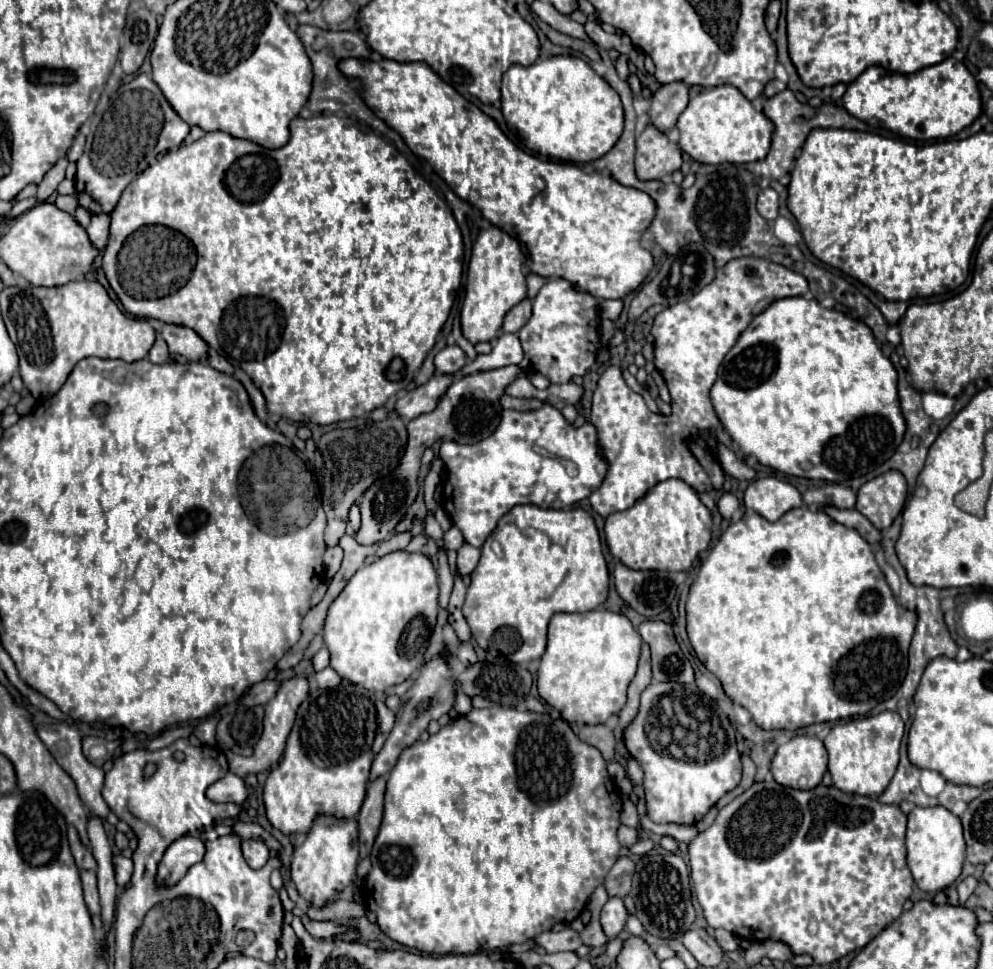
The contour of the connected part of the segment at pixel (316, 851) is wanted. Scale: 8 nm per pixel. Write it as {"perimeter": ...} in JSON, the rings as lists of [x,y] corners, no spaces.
{"perimeter":[[[329,815],[317,817],[311,831],[307,833],[303,845],[295,849],[291,863],[291,879],[299,895],[313,907],[323,907],[331,897],[339,895],[345,887],[353,883],[359,851],[357,851],[357,821],[355,819],[335,819]]]}

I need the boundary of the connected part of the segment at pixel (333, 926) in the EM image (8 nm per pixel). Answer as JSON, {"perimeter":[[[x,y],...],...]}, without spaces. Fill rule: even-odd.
{"perimeter":[[[303,915],[301,921],[303,921],[307,933],[309,933],[311,937],[317,937],[317,939],[335,937],[335,935],[339,935],[341,931],[345,931],[341,925],[337,925],[337,923],[333,923],[333,921],[311,921],[307,915]]]}

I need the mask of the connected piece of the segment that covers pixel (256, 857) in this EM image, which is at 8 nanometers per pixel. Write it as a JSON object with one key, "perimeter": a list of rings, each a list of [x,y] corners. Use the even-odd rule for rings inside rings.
{"perimeter":[[[241,839],[241,851],[243,851],[247,865],[253,869],[263,867],[269,859],[267,845],[263,841],[257,841],[257,839]]]}

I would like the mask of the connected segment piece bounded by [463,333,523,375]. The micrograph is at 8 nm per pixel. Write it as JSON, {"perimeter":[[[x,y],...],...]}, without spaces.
{"perimeter":[[[501,333],[493,341],[493,351],[489,355],[477,355],[475,361],[467,363],[463,367],[463,373],[477,373],[477,371],[489,371],[499,369],[505,365],[519,365],[523,359],[523,349],[519,343],[519,337],[515,333]]]}

